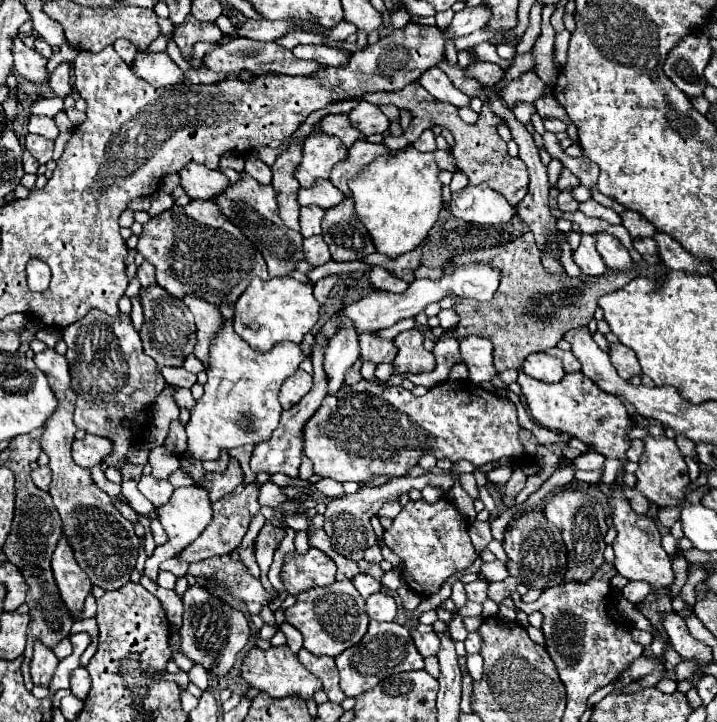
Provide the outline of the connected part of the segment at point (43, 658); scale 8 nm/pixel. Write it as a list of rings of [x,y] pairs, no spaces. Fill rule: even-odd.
[[[39,639],[33,643],[33,657],[31,657],[31,677],[33,683],[37,685],[49,685],[49,679],[57,667],[59,659],[55,657],[55,653],[45,647]]]

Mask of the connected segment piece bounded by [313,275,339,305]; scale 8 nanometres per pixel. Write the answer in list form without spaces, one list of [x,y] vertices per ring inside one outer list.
[[[327,275],[323,279],[319,279],[315,285],[313,285],[313,293],[315,293],[315,299],[323,305],[331,293],[331,289],[337,285],[339,281],[339,275]]]

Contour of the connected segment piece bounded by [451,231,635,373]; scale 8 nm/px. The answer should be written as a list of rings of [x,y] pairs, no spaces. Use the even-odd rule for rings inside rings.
[[[527,231],[507,245],[467,251],[451,259],[453,267],[483,263],[501,273],[499,289],[495,291],[495,297],[491,301],[475,301],[475,299],[465,299],[457,295],[453,297],[455,299],[453,309],[459,317],[459,323],[451,329],[451,337],[455,337],[457,341],[463,341],[465,337],[471,337],[471,335],[489,339],[495,345],[493,361],[499,373],[511,367],[521,369],[529,353],[547,351],[557,345],[565,329],[571,329],[575,325],[587,325],[593,319],[599,297],[625,287],[635,277],[633,273],[611,273],[611,271],[599,277],[589,277],[589,275],[547,277],[547,273],[543,273],[541,269],[539,253],[541,251],[535,243],[533,233]],[[537,307],[555,307],[555,313],[539,315]]]

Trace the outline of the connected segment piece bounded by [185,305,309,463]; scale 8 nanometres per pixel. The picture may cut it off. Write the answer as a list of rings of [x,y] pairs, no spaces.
[[[233,305],[219,307],[225,317],[225,325],[219,329],[209,351],[209,371],[205,393],[191,411],[191,419],[185,425],[187,431],[187,453],[191,461],[217,459],[223,449],[233,449],[245,443],[265,441],[275,425],[279,423],[283,407],[277,401],[281,383],[299,369],[299,363],[309,359],[303,353],[301,343],[283,341],[271,351],[259,353],[245,343],[233,329]]]

